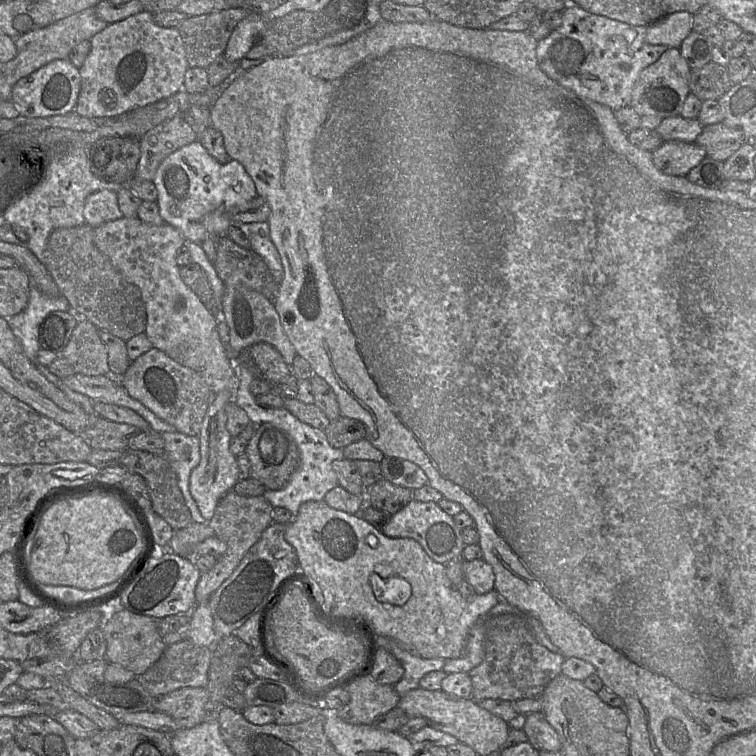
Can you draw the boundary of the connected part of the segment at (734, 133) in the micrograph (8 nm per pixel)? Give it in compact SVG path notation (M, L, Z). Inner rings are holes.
M718 123L704 127L695 142L706 150L707 157L725 162L747 139L741 129Z

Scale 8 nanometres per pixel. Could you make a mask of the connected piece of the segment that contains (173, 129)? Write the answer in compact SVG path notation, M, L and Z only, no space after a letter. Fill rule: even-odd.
M177 115L149 130L140 138L141 156L134 178L153 181L165 158L196 140L196 133L183 115Z

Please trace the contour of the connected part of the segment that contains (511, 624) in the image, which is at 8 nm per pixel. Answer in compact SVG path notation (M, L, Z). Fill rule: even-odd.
M525 612L500 614L487 622L484 639L484 659L469 672L472 699L500 699L515 702L540 697L547 685L560 673L566 657L541 645L524 619Z

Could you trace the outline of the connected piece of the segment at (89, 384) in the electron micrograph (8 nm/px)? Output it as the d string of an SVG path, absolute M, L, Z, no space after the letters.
M74 374L66 377L62 382L71 390L81 393L94 402L105 402L132 409L142 416L150 426L150 429L158 432L176 432L176 428L159 418L141 402L131 397L124 389L120 378L112 375L88 376Z

